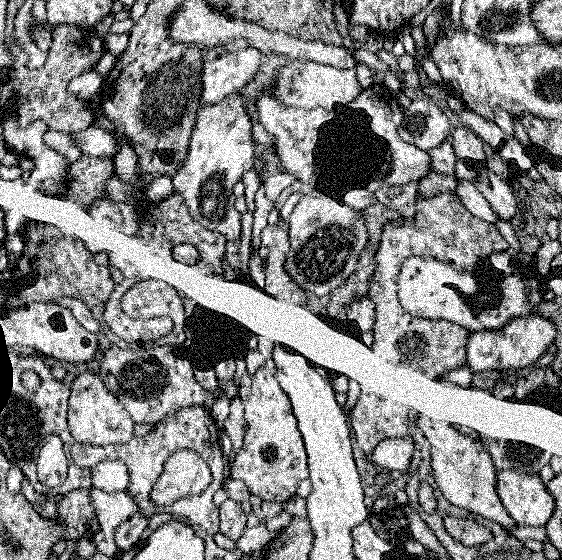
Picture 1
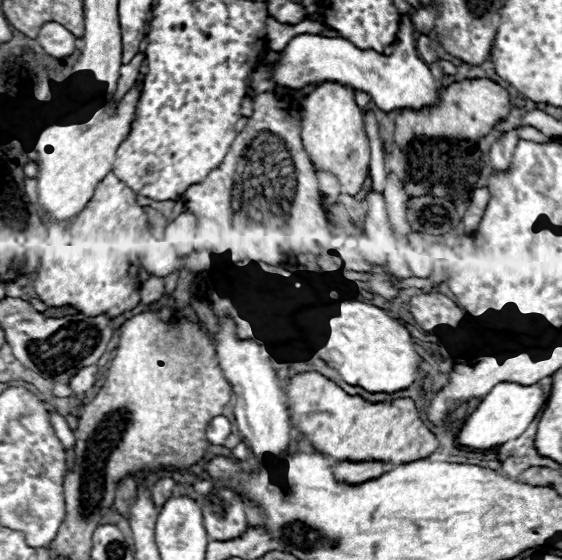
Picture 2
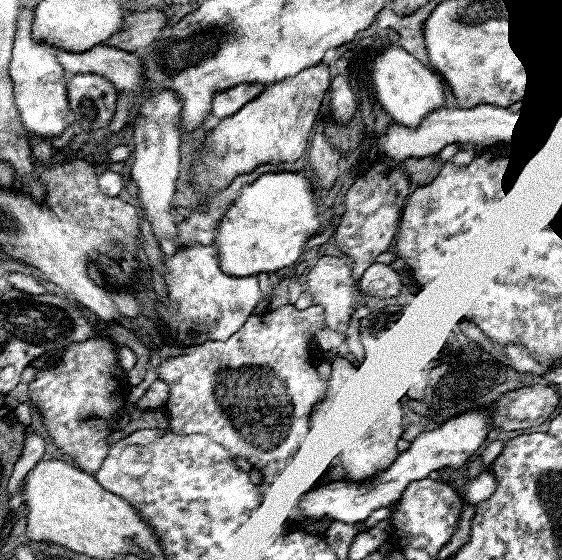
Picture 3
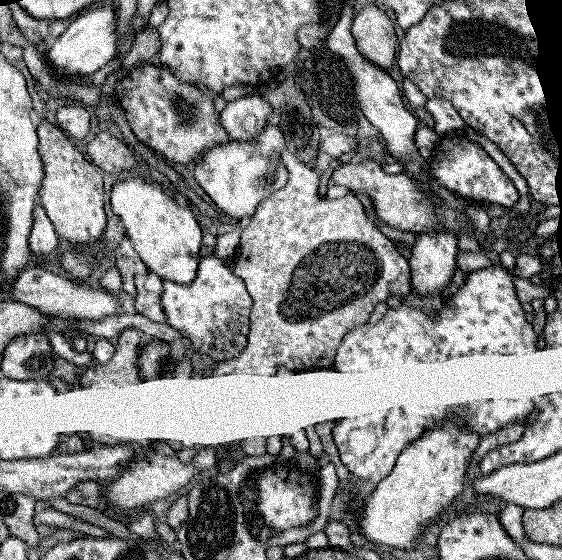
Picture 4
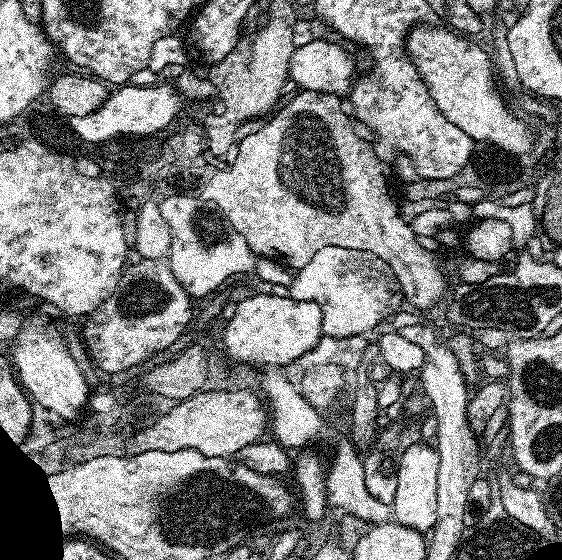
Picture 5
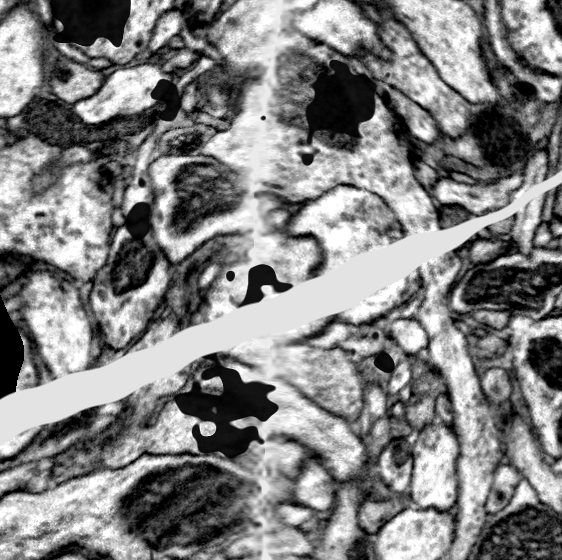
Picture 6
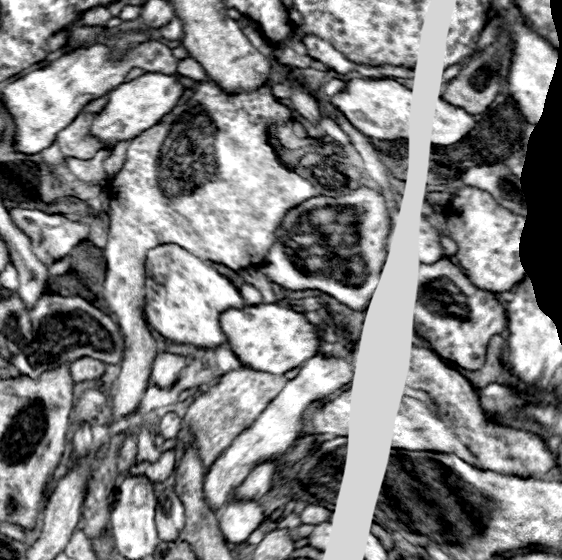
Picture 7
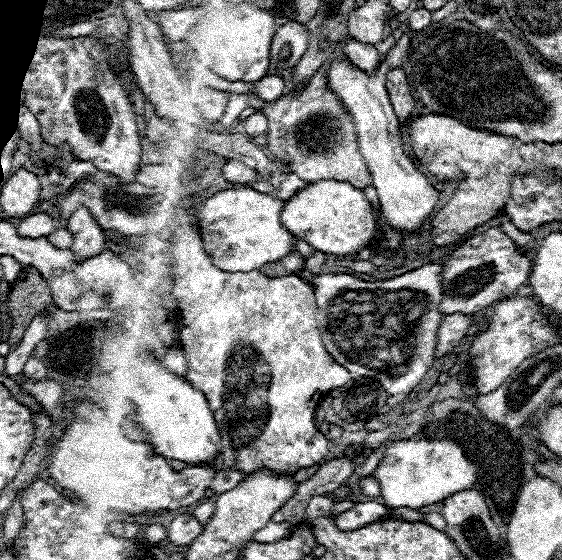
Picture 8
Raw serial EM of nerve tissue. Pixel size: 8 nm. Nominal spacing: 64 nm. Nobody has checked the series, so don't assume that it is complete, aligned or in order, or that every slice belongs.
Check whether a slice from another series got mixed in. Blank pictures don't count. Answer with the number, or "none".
1

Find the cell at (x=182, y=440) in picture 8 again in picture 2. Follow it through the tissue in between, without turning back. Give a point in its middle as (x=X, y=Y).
(x=404, y=78)

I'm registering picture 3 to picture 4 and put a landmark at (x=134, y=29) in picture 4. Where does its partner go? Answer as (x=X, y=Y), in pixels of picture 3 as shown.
(x=438, y=147)

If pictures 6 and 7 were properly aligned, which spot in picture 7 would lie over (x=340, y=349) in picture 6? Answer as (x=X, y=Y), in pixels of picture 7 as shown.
(x=228, y=376)

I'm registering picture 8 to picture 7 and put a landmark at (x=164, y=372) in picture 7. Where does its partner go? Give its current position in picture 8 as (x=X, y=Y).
(x=235, y=163)

